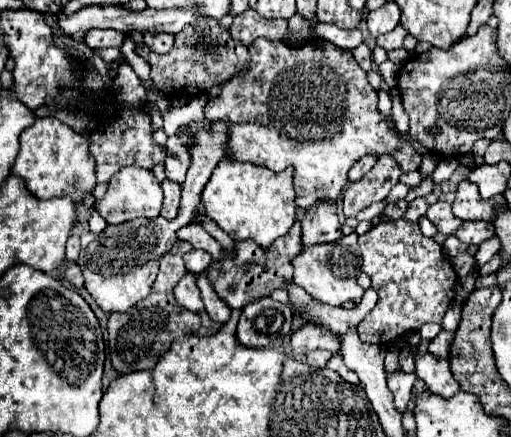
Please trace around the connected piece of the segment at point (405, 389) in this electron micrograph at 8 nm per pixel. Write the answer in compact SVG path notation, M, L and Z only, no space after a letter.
M395 372L395 374L387 376L387 384L389 384L389 390L395 396L395 406L399 408L399 412L405 412L407 410L407 404L411 400L413 382L415 382L415 374Z

